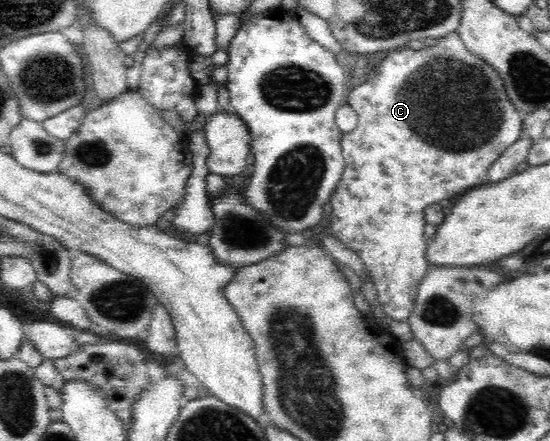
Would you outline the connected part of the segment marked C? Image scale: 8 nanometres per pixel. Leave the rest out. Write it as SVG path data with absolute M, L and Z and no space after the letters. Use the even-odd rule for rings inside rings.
M458 32L419 50L410 47L390 50L377 70L365 75L364 83L348 89L346 103L358 115L358 126L342 135L346 166L329 198L330 234L358 253L373 278L385 315L394 321L409 322L418 284L429 267L424 210L436 203L446 204L455 194L489 184L487 176L494 161L521 138L523 116L507 97L498 72L470 52Z

